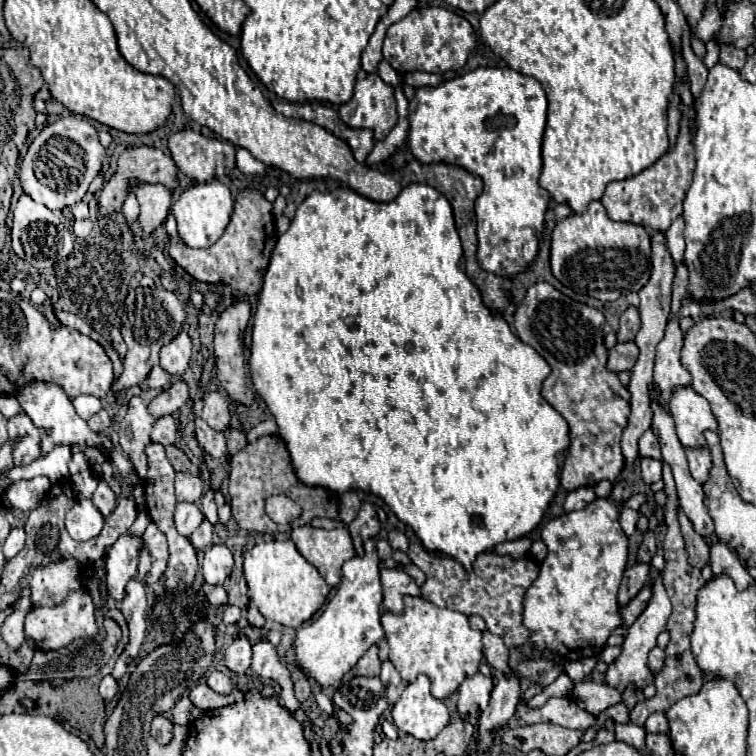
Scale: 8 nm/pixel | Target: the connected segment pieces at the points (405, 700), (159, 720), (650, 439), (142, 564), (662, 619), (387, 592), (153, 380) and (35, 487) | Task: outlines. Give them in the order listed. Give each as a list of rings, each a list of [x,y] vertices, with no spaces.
[[[419,675],[413,683],[407,685],[407,689],[403,691],[401,699],[393,705],[393,723],[397,725],[397,729],[401,733],[413,735],[415,739],[435,739],[439,735],[439,731],[449,723],[449,709],[443,701],[435,699],[429,693],[429,679],[425,675]]]
[[[157,715],[155,719],[153,719],[153,723],[151,723],[151,735],[159,741],[159,743],[169,743],[171,741],[171,737],[173,737],[173,723],[167,719],[167,717],[163,717],[163,715]]]
[[[645,431],[639,439],[639,457],[651,457],[651,459],[661,459],[661,447],[653,431]]]
[[[141,549],[141,553],[139,553],[139,569],[137,569],[135,581],[145,583],[145,575],[147,575],[147,571],[149,571],[149,569],[151,569],[151,551]]]
[[[657,573],[651,581],[651,599],[645,607],[645,611],[637,617],[637,621],[629,627],[627,631],[627,637],[625,637],[625,643],[623,643],[623,653],[613,661],[613,665],[607,669],[607,685],[623,691],[629,683],[633,683],[635,687],[645,687],[649,683],[653,683],[653,675],[651,671],[647,669],[647,655],[649,651],[657,645],[657,637],[661,631],[665,631],[665,625],[667,625],[667,619],[671,615],[671,601],[669,601],[669,595],[665,591],[665,585],[663,585],[663,575]]]
[[[383,567],[381,583],[383,583],[383,607],[391,613],[403,611],[403,595],[421,595],[421,587],[401,567],[395,569]]]
[[[155,365],[151,369],[149,377],[147,377],[147,385],[153,387],[153,389],[161,389],[161,387],[165,387],[169,383],[169,379],[171,379],[171,375],[165,369],[161,369],[159,365]]]
[[[35,477],[29,481],[17,481],[11,483],[3,493],[3,505],[7,509],[35,509],[39,505],[39,499],[49,491],[51,483],[47,477]]]

